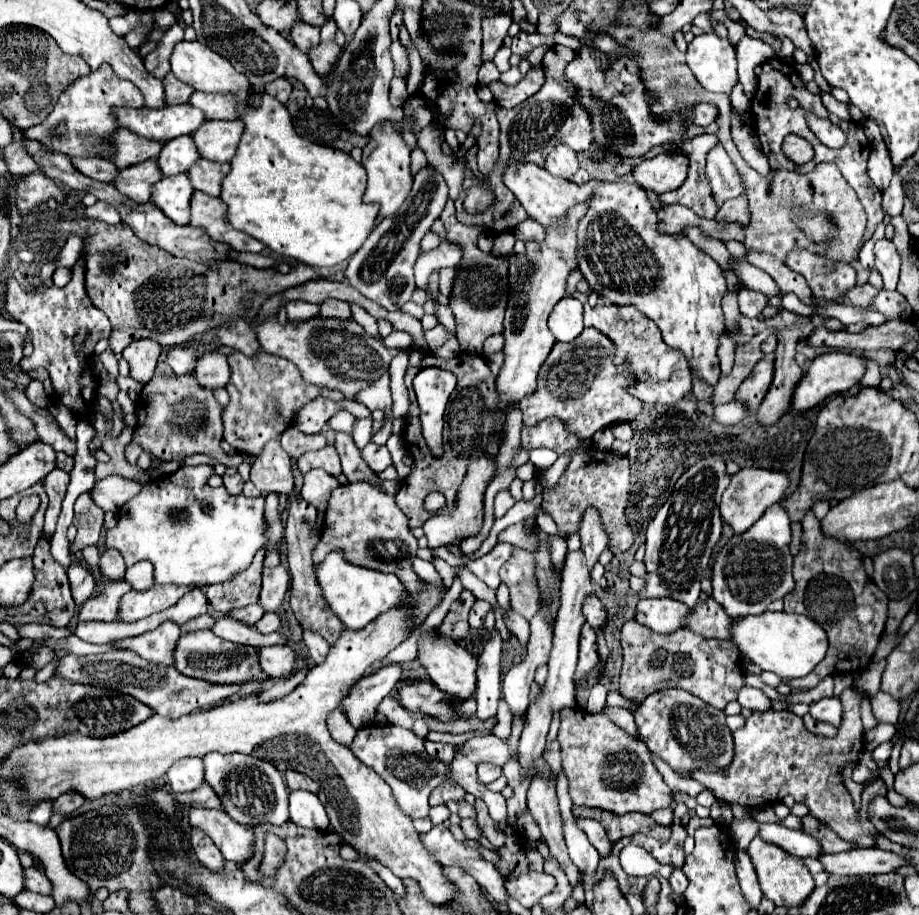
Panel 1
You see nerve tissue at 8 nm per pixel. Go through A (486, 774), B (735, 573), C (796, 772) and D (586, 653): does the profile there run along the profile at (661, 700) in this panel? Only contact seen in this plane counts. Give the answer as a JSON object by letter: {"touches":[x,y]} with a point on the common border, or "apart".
{"A":"apart","B":"apart","C":{"touches":[721,768]},"D":"apart"}

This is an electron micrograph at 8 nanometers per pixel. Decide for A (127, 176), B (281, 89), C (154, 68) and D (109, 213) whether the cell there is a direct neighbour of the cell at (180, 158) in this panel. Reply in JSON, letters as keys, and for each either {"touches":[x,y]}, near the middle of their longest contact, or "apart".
{"A":{"touches":[159,167]},"B":"apart","C":"apart","D":"apart"}

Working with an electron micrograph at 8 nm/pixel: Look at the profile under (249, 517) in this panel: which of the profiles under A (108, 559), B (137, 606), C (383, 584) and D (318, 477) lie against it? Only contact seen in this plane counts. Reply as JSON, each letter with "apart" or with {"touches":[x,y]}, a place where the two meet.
{"A":{"touches":[119,553]},"B":{"touches":[175,584]},"C":"apart","D":"apart"}

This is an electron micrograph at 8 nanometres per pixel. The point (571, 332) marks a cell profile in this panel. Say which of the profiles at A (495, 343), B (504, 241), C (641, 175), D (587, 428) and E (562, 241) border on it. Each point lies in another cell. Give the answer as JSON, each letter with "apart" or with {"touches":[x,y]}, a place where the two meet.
{"A":"apart","B":"apart","C":"apart","D":{"touches":[572,339]},"E":{"touches":[548,319]}}

